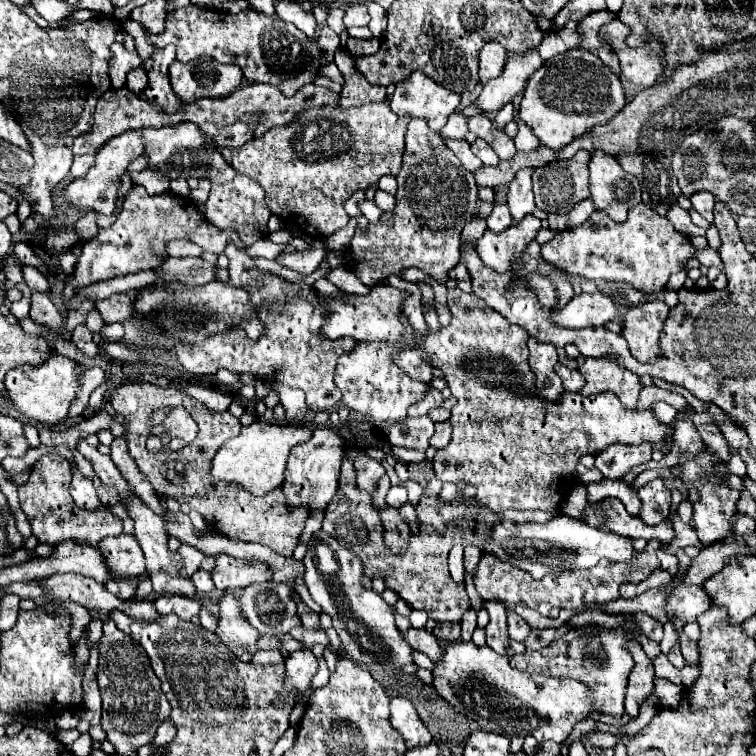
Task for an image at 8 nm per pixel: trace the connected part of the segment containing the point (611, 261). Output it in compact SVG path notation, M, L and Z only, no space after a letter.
M646 204L632 208L628 220L622 224L608 220L604 212L592 212L582 226L556 232L540 252L546 262L564 272L588 280L624 280L644 294L660 294L666 288L672 270L680 272L686 262L696 258L692 240L676 232L666 216L652 212Z

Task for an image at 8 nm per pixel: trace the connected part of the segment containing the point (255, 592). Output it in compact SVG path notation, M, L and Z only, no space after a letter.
M254 584L240 592L240 604L246 620L260 632L260 636L280 636L288 634L294 626L300 626L300 618L296 614L296 602L290 598L290 588L286 584L280 584L272 590L270 584Z

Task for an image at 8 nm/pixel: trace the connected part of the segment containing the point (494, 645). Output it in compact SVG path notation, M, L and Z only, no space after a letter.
M492 602L484 604L490 614L490 624L486 626L486 644L500 656L508 654L508 630L506 630L506 608L504 604Z

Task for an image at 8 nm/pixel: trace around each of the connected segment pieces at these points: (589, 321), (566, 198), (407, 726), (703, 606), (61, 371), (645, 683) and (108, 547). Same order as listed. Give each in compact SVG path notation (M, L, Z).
M600 292L574 296L566 306L552 312L550 322L560 328L580 330L580 328L596 328L604 326L616 316L616 306L610 298Z
M576 152L572 160L558 160L556 164L548 164L548 168L536 168L532 174L536 208L546 214L568 214L578 202L588 198L588 162L590 152Z
M394 698L390 702L390 710L392 710L390 724L396 732L402 734L408 750L432 744L432 734L428 732L424 722L420 722L420 718L408 698Z
M678 586L666 600L666 614L680 634L688 622L694 622L710 606L702 586Z
M52 352L50 360L36 366L22 366L16 370L10 370L4 378L6 384L6 398L14 404L14 408L36 422L42 424L60 424L64 420L64 416L68 414L70 402L76 396L76 390L80 386L78 376L76 376L76 362L72 358L66 358L58 352Z
M628 640L626 650L634 658L634 668L628 676L626 688L626 712L630 718L636 718L640 702L644 702L654 690L654 666L636 640Z
M130 536L104 538L98 542L106 558L106 566L112 576L140 576L146 572L144 554L140 552L138 540Z

